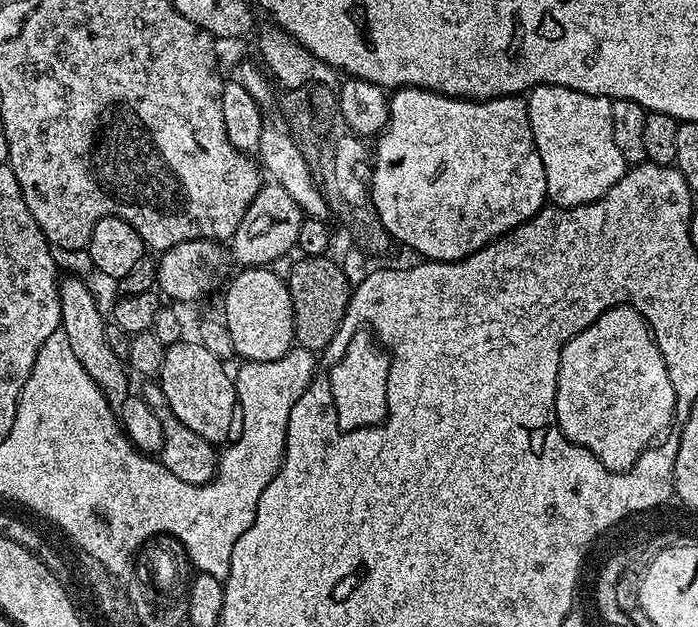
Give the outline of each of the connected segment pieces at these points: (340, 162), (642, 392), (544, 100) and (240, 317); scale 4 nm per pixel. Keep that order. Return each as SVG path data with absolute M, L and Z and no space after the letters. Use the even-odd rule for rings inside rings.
M314 80L306 82L297 88L287 89L280 100L281 119L289 134L296 142L304 160L306 160L313 178L321 190L329 213L340 220L341 224L348 228L355 242L370 254L382 254L389 246L392 246L392 239L388 231L381 224L377 216L377 208L373 204L371 193L371 161L370 152L364 146L365 141L354 134L347 125L344 109L339 100L339 95L334 88Z
M620 304L617 308L606 310L597 320L590 322L590 326L586 326L586 330L574 334L574 338L570 338L570 342L566 342L566 346L560 355L558 382L556 383L556 417L558 418L558 426L560 427L561 434L571 444L582 446L587 452L594 454L597 464L606 466L611 472L629 472L634 466L634 462L638 462L638 458L648 449L653 441L661 434L664 434L659 434L659 432L666 431L671 424L674 424L675 414L676 395L674 394L674 386L670 386L670 374L666 370L666 362L658 350L655 338L652 337L651 328L648 327L648 323L642 318L642 314L638 309L627 304Z
M540 84L527 93L526 99L530 130L546 170L548 200L557 208L573 208L602 198L606 190L610 190L610 186L614 186L614 182L618 182L618 178L622 178L626 171L622 154L618 146L614 146L614 122L610 122L612 100L606 96L586 94L553 84Z
M248 266L240 270L224 292L222 319L230 330L236 356L245 361L282 358L294 347L296 331L288 282L278 278L271 267Z

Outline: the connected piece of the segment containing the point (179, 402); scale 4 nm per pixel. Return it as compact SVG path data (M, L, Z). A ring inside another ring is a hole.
M181 338L176 344L167 345L162 358L162 370L158 377L160 393L164 395L164 402L182 422L182 426L190 426L194 434L199 434L201 438L206 438L214 446L227 446L240 437L242 430L242 414L240 405L236 399L236 385L230 372L227 372L225 361L218 359L206 346L195 339Z

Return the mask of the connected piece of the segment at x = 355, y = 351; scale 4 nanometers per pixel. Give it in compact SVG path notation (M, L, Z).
M358 330L345 343L344 356L338 363L331 365L328 380L330 404L336 427L341 433L368 430L387 419L389 362L388 354L369 331Z

